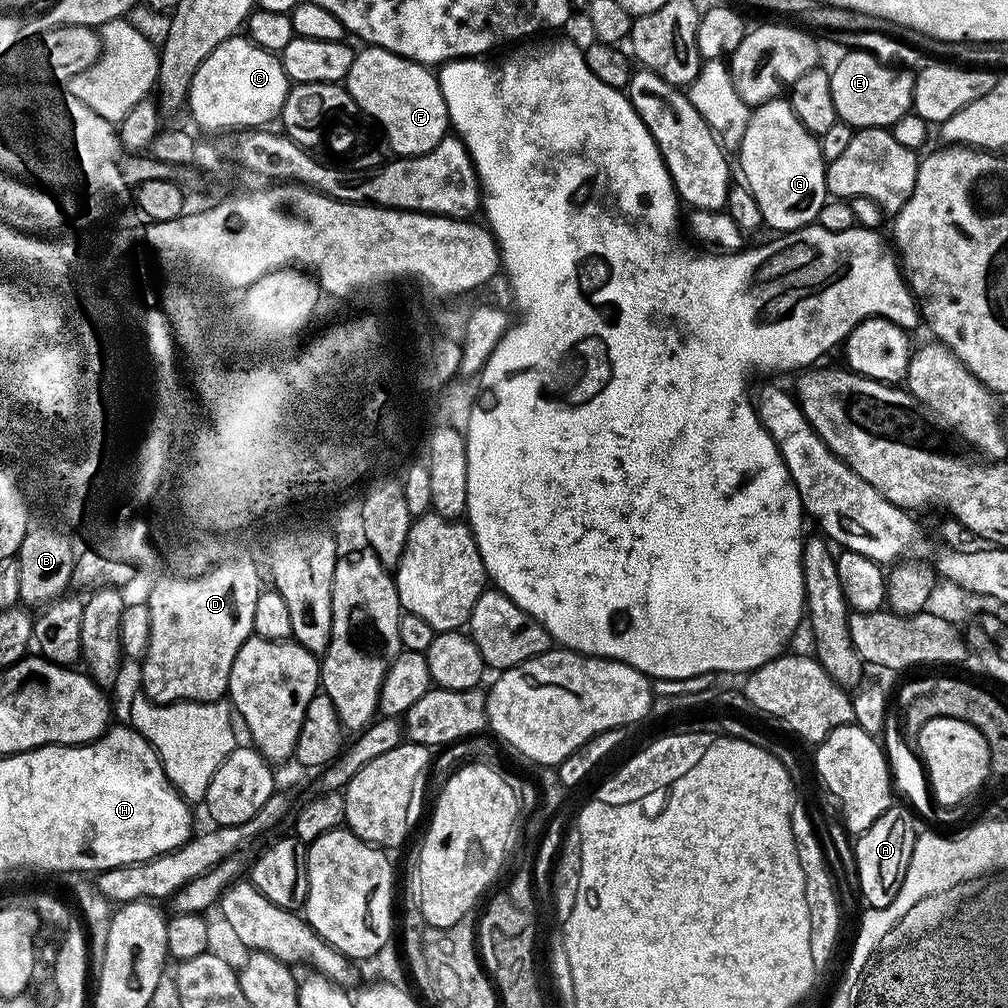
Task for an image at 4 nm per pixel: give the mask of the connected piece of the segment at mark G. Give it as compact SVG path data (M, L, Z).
M787 98L771 100L751 109L748 125L740 140L738 155L740 155L740 172L745 180L743 183L757 202L763 223L768 228L772 227L773 233L797 232L807 224L816 223L824 201L830 196L828 169L826 161L822 158L818 137L810 130L806 130L802 122L798 122L798 114L794 114L792 103Z

